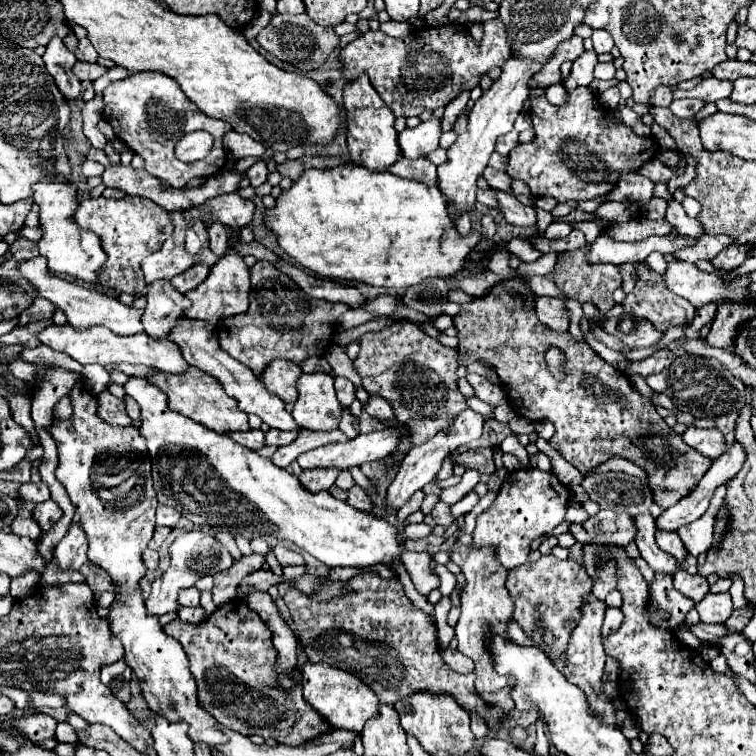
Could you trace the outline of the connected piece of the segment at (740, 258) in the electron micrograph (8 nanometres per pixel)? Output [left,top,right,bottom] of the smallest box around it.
[711,245,749,271]

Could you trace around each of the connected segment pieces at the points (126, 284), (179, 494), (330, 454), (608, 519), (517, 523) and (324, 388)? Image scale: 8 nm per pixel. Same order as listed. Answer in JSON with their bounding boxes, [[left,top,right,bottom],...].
[[75,195,173,295],[125,377,401,571],[297,429,399,471],[571,511,635,547],[473,467,571,569],[293,373,343,431]]

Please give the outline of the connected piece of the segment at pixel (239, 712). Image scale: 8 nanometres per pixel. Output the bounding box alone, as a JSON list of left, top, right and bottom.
[163,599,333,747]

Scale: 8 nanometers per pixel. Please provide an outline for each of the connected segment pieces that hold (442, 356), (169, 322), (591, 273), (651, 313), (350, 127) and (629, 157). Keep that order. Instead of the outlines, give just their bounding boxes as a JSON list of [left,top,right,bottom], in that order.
[[353,323,467,445],[143,281,191,339],[553,247,623,313],[621,265,695,333],[343,73,401,171],[507,87,659,203]]

